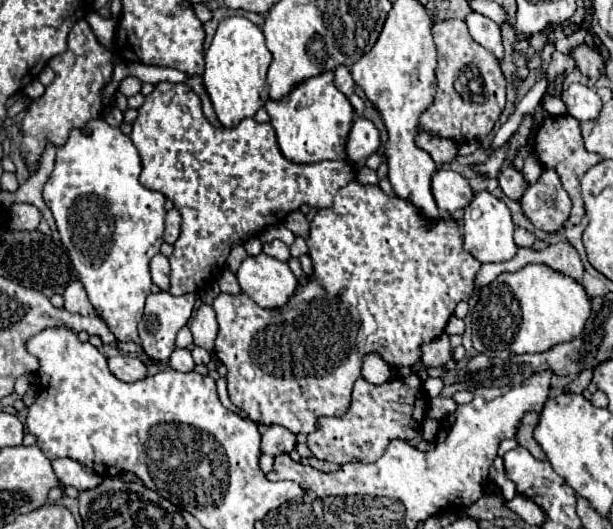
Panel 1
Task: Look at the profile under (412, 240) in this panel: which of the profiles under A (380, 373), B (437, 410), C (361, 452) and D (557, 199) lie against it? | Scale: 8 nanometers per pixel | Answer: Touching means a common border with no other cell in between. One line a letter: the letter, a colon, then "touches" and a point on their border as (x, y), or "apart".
A: touches (380, 357)
B: apart
C: touches (337, 416)
D: apart

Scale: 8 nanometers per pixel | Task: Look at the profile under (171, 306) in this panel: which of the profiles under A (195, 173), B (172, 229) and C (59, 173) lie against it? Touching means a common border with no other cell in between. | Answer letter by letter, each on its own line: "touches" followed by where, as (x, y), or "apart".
A: touches (174, 294)
B: apart
C: touches (141, 318)

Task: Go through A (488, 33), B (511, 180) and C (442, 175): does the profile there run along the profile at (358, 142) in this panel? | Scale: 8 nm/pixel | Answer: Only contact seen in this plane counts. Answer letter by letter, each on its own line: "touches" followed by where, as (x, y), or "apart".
A: apart
B: apart
C: apart

